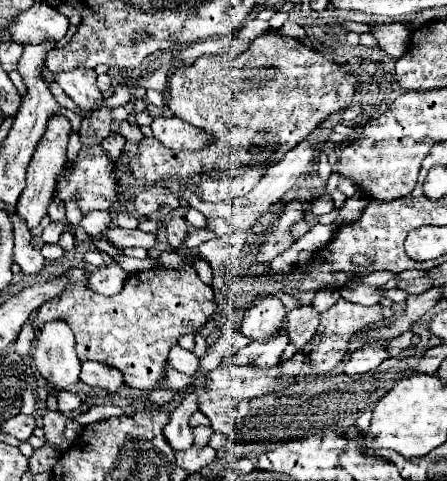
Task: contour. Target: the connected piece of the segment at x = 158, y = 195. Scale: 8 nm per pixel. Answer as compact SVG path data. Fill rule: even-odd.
M152 186L152 188L146 188L142 190L136 198L134 198L134 206L136 206L136 212L140 216L150 216L152 212L156 212L160 206L170 206L170 208L177 209L180 206L179 199L168 192L168 188L164 186Z

